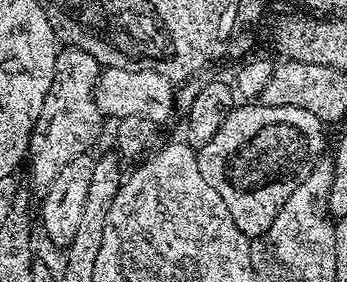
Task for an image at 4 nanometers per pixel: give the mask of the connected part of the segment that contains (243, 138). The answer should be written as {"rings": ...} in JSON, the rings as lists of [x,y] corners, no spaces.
{"rings":[[[250,101],[245,105],[235,106],[228,113],[224,125],[220,125],[220,133],[208,141],[208,145],[197,148],[200,174],[216,193],[220,193],[220,201],[228,205],[228,213],[232,213],[232,221],[236,221],[236,229],[251,237],[263,235],[276,221],[276,215],[288,197],[296,193],[296,189],[312,173],[312,169],[323,158],[322,146],[326,143],[324,125],[308,109],[292,109],[288,105],[264,107]]]}

